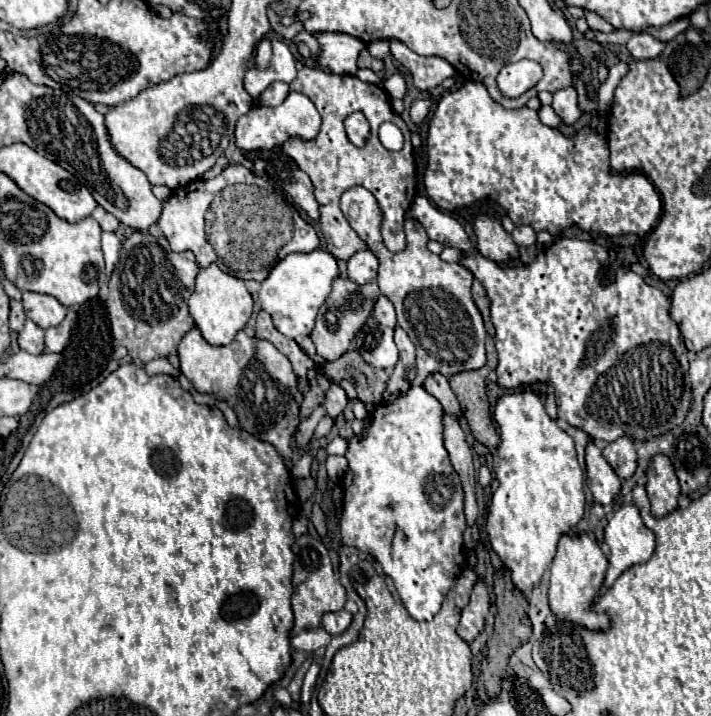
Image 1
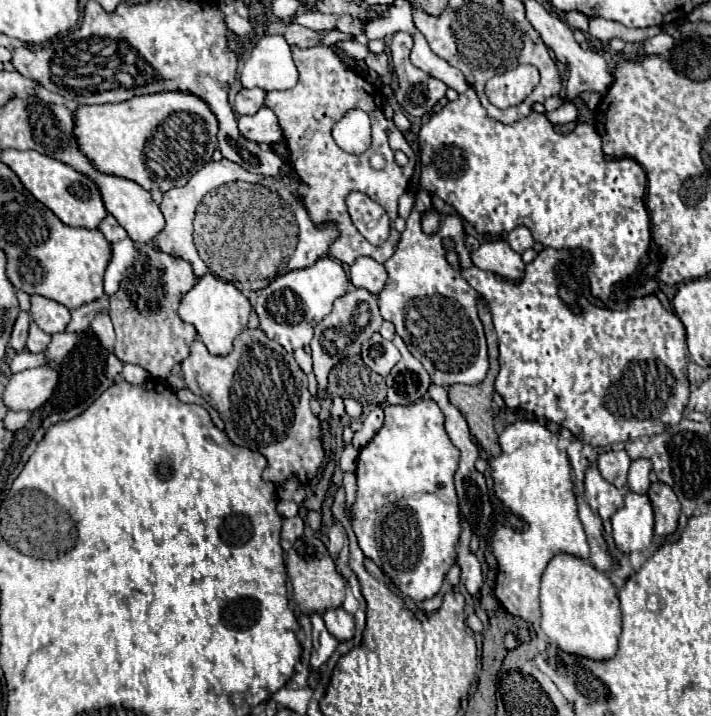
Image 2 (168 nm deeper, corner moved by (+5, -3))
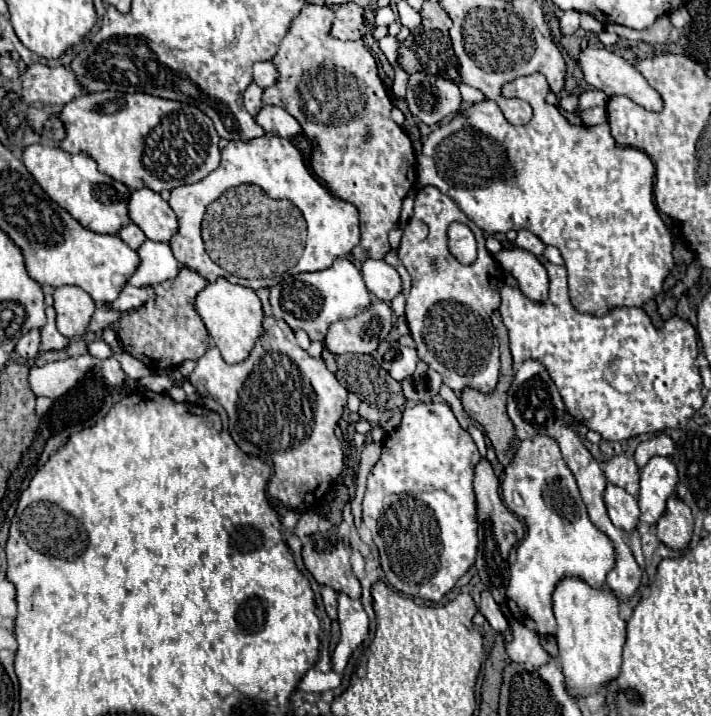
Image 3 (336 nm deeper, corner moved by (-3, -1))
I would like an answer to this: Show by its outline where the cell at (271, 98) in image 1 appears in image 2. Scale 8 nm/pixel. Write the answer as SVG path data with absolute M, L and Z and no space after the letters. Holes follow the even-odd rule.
M261 88L241 90L235 100L237 114L255 114L265 104L265 96L267 96L267 92Z

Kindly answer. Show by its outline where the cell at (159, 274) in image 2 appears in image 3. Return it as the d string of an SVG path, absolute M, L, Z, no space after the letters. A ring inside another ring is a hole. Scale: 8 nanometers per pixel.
M183 266L173 280L153 286L155 300L137 310L129 310L115 326L117 338L125 352L141 360L149 370L165 370L183 364L183 360L199 360L207 346L209 334L195 310L195 296L207 286L207 280L195 270Z

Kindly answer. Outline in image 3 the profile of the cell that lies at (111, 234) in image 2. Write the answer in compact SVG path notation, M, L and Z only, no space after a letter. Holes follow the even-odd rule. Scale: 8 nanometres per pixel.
M135 224L125 226L125 228L119 232L119 238L121 238L129 248L133 248L133 250L137 250L137 248L147 240L147 236L145 236L145 234L141 232L141 228L135 226Z

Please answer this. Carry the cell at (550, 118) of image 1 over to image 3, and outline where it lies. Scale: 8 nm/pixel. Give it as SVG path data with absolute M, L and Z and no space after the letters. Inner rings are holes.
M587 90L579 96L579 108L593 108L593 106L605 106L609 100L607 94L603 94L601 90Z

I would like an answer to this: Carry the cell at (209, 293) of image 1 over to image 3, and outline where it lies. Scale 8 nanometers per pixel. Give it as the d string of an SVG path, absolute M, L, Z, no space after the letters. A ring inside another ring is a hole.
M217 278L197 294L195 310L203 318L213 344L221 350L223 360L229 364L243 362L251 354L257 338L263 334L263 308L259 296L251 288L231 284L225 278Z

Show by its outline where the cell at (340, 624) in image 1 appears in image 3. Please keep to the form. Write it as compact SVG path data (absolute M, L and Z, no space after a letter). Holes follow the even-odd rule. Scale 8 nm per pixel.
M339 594L339 626L341 640L333 652L333 670L343 678L351 652L369 634L369 618L361 606L361 600L353 600L347 594Z

